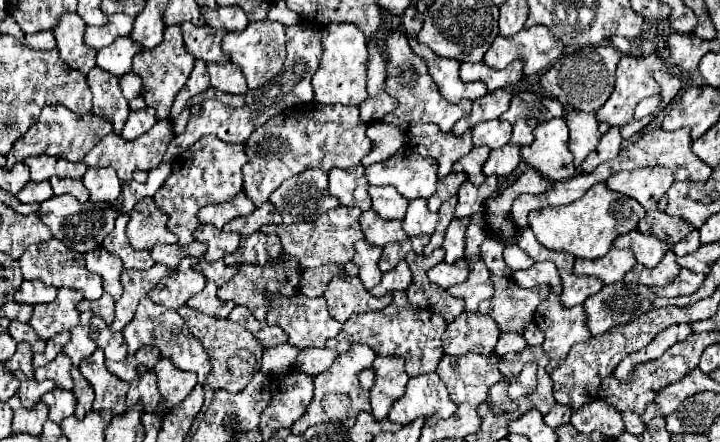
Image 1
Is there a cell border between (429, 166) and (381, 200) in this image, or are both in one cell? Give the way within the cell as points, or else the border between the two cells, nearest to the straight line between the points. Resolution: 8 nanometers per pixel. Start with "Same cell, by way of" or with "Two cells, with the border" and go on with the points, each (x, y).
Two cells, with the border (371, 186), (392, 186), (393, 188), (396, 188), (397, 192), (401, 193), (409, 202)

